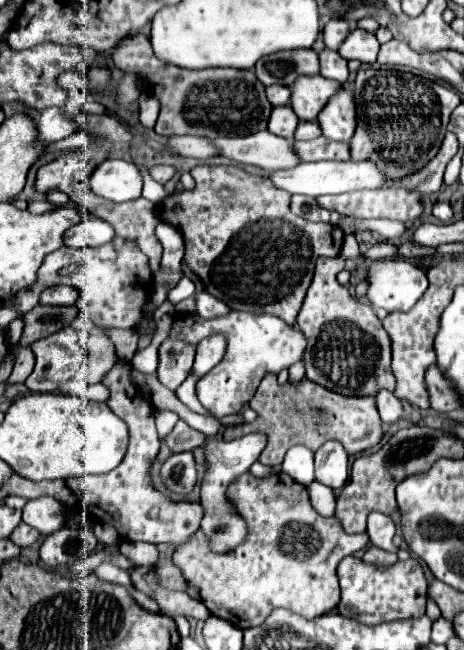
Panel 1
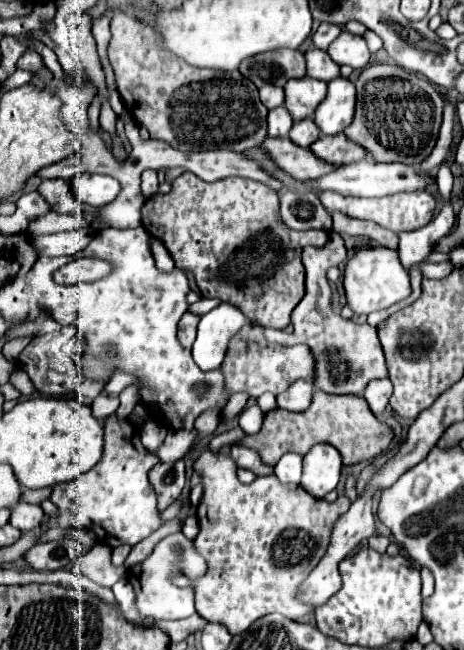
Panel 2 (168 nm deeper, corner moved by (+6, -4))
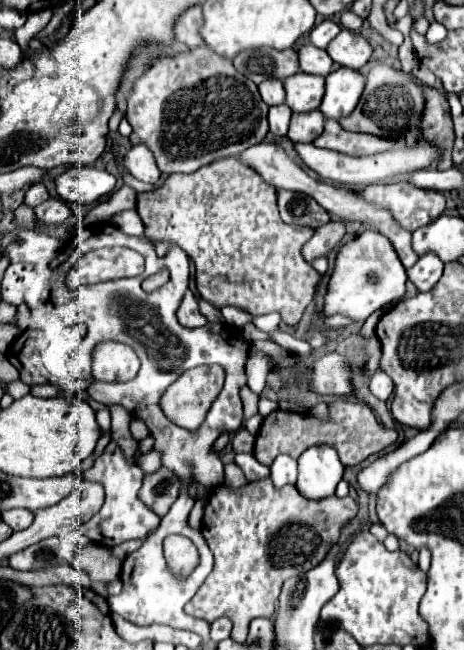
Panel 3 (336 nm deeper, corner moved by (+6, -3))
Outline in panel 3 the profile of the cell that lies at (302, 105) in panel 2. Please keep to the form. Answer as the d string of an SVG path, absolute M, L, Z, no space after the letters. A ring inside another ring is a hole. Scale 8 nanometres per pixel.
M298 72L284 80L286 104L292 112L310 112L316 110L324 96L324 78Z

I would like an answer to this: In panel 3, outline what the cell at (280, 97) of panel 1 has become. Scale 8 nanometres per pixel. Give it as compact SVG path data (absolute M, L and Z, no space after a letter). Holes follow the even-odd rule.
M266 80L266 82L262 82L258 86L258 90L260 90L262 100L268 106L276 106L276 104L282 104L284 102L284 86L278 80Z

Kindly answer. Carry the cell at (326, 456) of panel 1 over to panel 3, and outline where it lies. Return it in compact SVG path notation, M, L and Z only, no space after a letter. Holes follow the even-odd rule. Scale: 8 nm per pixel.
M312 446L298 458L296 488L310 500L332 496L336 484L342 480L344 466L330 446Z

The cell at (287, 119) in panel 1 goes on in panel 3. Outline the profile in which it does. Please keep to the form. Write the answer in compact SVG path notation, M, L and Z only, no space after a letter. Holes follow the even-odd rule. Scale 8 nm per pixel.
M278 104L272 106L268 112L268 120L270 120L270 132L276 136L286 136L288 132L288 124L290 124L290 116L292 110L286 104Z

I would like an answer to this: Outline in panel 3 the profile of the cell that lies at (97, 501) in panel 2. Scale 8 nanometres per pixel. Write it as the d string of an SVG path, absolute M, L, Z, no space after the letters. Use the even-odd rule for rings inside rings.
M108 444L104 452L94 460L94 466L84 472L86 480L100 482L106 490L106 500L104 506L100 508L98 514L94 514L88 522L80 526L80 532L90 538L92 542L98 542L100 546L114 548L126 540L144 540L152 530L160 526L160 518L148 510L140 500L138 500L138 490L142 486L142 470L138 464L128 464L122 450L118 444Z

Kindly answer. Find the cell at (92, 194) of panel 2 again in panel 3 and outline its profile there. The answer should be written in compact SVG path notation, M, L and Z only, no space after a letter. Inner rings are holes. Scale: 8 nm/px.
M70 166L54 178L54 184L64 202L94 204L114 190L116 178L110 172L92 166Z

